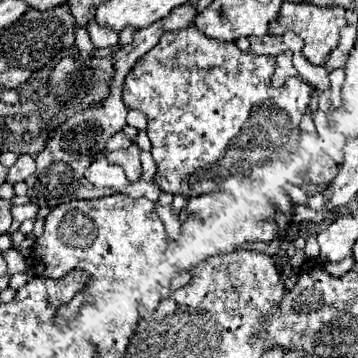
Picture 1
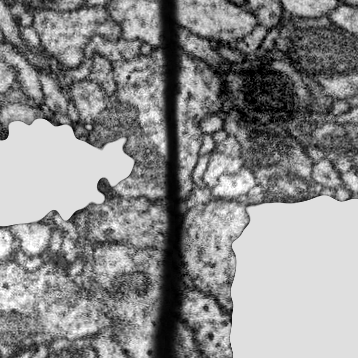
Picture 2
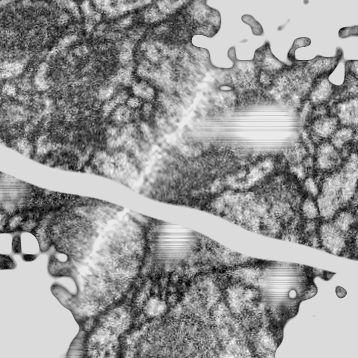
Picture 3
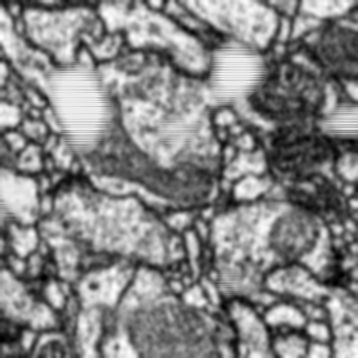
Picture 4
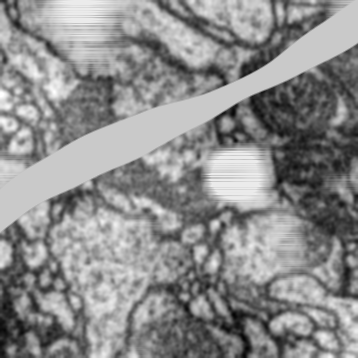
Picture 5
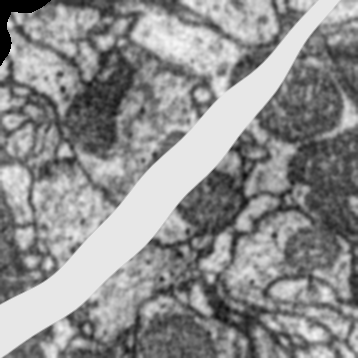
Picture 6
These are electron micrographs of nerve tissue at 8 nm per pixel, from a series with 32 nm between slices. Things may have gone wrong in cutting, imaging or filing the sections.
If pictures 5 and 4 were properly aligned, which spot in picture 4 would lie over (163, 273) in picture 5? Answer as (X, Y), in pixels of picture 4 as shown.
(153, 259)

